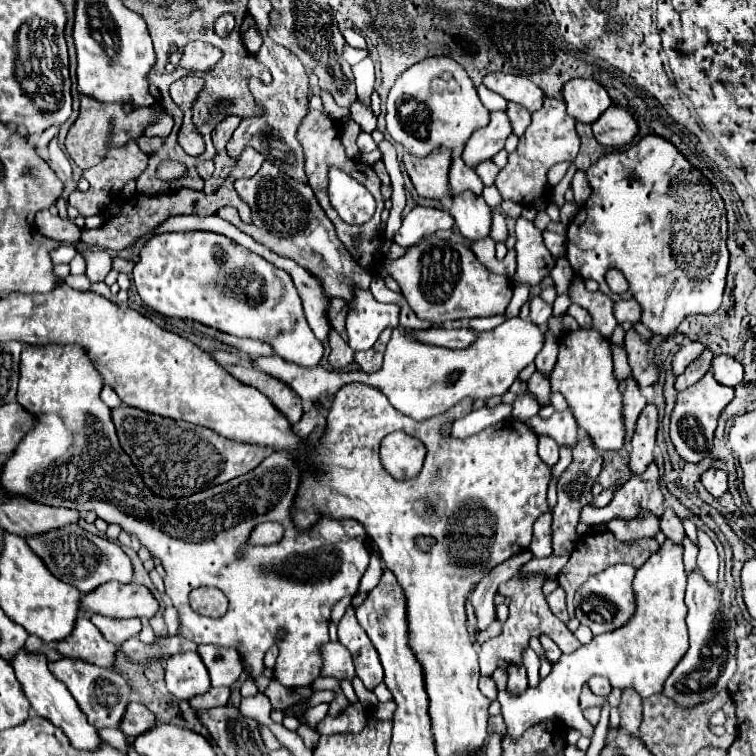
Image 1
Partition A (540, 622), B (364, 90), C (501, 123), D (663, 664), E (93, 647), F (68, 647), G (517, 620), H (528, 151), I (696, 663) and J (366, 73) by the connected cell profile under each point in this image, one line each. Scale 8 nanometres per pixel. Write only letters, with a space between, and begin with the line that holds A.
A G
B J
C
D
E F
H
I

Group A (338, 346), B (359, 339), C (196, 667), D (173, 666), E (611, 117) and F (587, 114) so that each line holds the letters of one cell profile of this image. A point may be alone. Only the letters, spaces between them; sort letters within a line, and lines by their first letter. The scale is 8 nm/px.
A
B
C D
E
F

